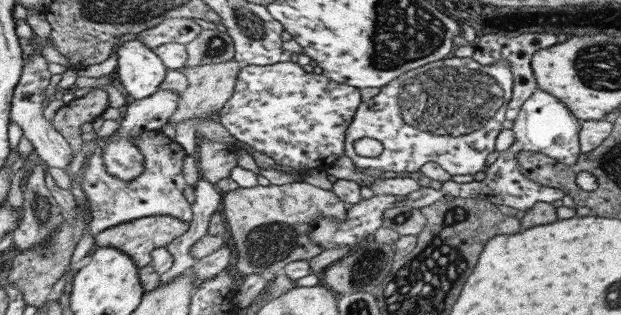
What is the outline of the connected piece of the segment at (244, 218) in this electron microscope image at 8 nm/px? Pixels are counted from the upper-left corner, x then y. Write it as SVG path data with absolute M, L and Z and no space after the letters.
M304 180L284 185L260 186L256 184L254 187L239 187L224 193L221 200L221 214L225 225L230 230L231 243L234 246L233 253L236 255L233 271L241 278L250 273L258 273L266 280L282 272L283 267L292 261L309 260L318 255L323 249L309 239L311 223L320 217L331 217L336 221L342 221L348 208L331 189L320 189Z

